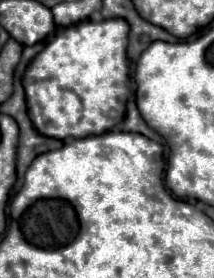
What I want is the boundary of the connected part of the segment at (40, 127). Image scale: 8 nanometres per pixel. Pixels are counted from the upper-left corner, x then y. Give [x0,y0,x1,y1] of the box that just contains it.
[22,18,130,140]

